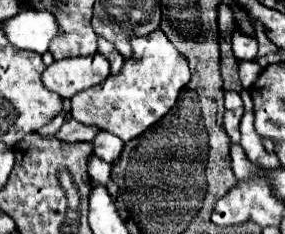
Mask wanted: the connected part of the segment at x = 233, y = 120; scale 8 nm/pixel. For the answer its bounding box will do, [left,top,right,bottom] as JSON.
[224,109,242,143]

